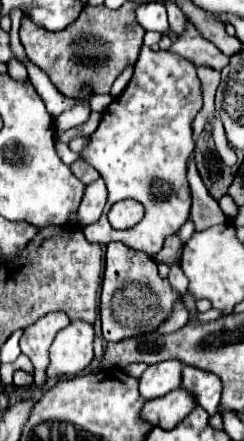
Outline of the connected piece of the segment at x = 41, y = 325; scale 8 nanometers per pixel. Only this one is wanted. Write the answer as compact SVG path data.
M48 313L42 319L38 319L34 325L24 329L24 335L20 339L20 349L24 355L30 357L30 361L36 367L34 381L36 385L44 385L46 379L46 367L48 367L48 349L60 329L64 329L70 323L70 319L64 313Z

